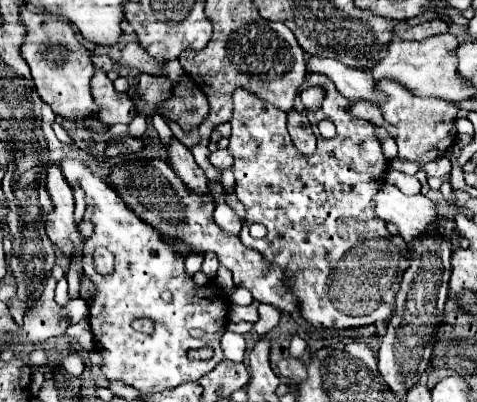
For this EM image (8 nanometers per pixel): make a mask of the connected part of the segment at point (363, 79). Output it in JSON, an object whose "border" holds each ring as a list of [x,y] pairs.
{"border":[[[308,55],[308,69],[312,73],[322,73],[330,77],[336,85],[336,89],[350,101],[370,101],[370,103],[382,103],[386,95],[378,91],[374,79],[366,71],[350,69],[342,65],[334,57],[320,57],[320,55]]]}

